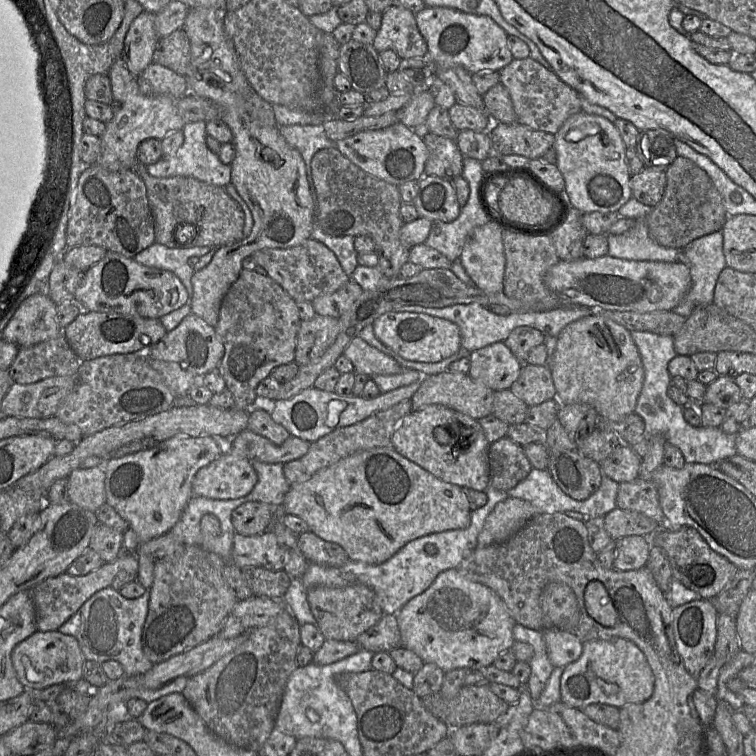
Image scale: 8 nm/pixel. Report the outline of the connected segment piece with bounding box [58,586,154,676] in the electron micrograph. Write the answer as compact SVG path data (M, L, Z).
M109 586L93 594L58 631L76 638L86 660L100 664L115 660L122 665L123 676L143 674L154 666L145 656L141 642L149 599L149 590L136 599L127 599Z

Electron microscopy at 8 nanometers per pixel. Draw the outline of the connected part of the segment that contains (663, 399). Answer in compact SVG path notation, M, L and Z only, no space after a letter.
M632 331L631 337L637 346L644 367L643 386L634 413L644 421L645 436L663 435L667 444L681 450L686 463L717 464L737 455L736 434L727 434L721 427L690 425L684 419L683 407L668 396L667 391L672 379L668 372L668 364L677 355L673 337L645 331Z

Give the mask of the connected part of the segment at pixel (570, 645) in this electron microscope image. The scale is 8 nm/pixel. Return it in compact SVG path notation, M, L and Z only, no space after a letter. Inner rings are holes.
M555 628L542 632L549 660L554 667L565 668L582 655L583 642L575 635Z

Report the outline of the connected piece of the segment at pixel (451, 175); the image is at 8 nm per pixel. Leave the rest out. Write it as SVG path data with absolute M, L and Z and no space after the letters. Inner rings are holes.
M427 131L422 139L429 151L425 175L452 181L455 177L463 174L464 156L455 140L436 135L430 131Z

